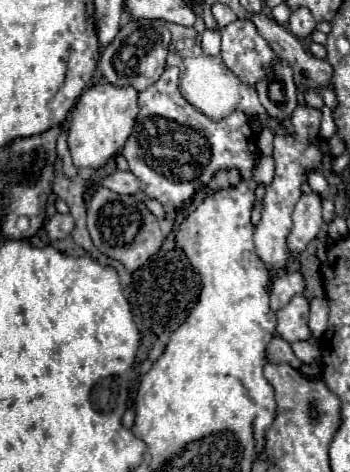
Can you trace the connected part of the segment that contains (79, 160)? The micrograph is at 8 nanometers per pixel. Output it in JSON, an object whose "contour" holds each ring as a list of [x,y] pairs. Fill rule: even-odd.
{"contour":[[[96,84],[90,90],[86,90],[80,96],[78,104],[74,106],[68,124],[68,148],[74,166],[78,170],[82,168],[98,170],[108,162],[108,158],[116,156],[132,132],[136,112],[138,112],[138,92],[134,88]]]}

